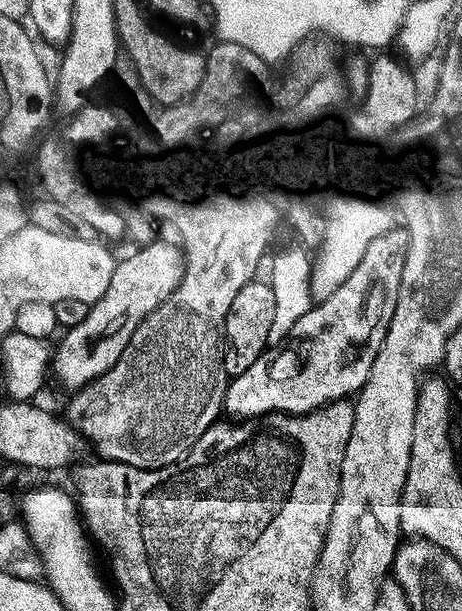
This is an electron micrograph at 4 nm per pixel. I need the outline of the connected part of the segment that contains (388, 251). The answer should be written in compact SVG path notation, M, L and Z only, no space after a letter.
M396 227L387 235L376 239L365 258L351 279L336 293L323 303L316 304L302 319L297 322L294 332L296 336L307 343L305 349L305 365L300 373L291 376L287 385L281 385L279 371L279 349L269 349L252 368L236 376L227 388L224 403L226 414L230 414L243 421L251 421L274 414L283 415L311 415L331 403L342 402L352 398L367 383L372 382L373 366L384 347L385 337L388 336L393 316L397 311L397 302L401 293L402 278L405 273L405 260L408 257L407 245L410 239L408 230Z

